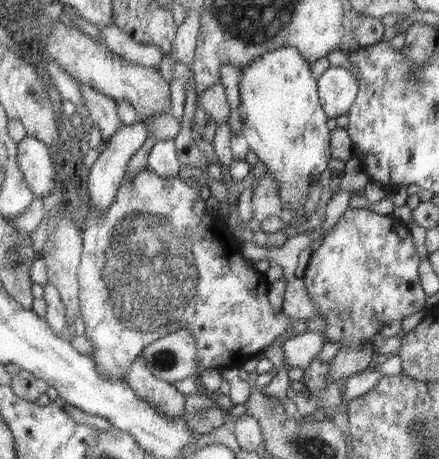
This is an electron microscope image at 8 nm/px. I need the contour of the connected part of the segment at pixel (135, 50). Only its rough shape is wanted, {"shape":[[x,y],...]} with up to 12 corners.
{"shape":[[113,24],[99,28],[109,52],[157,68],[159,48],[134,41]]}

